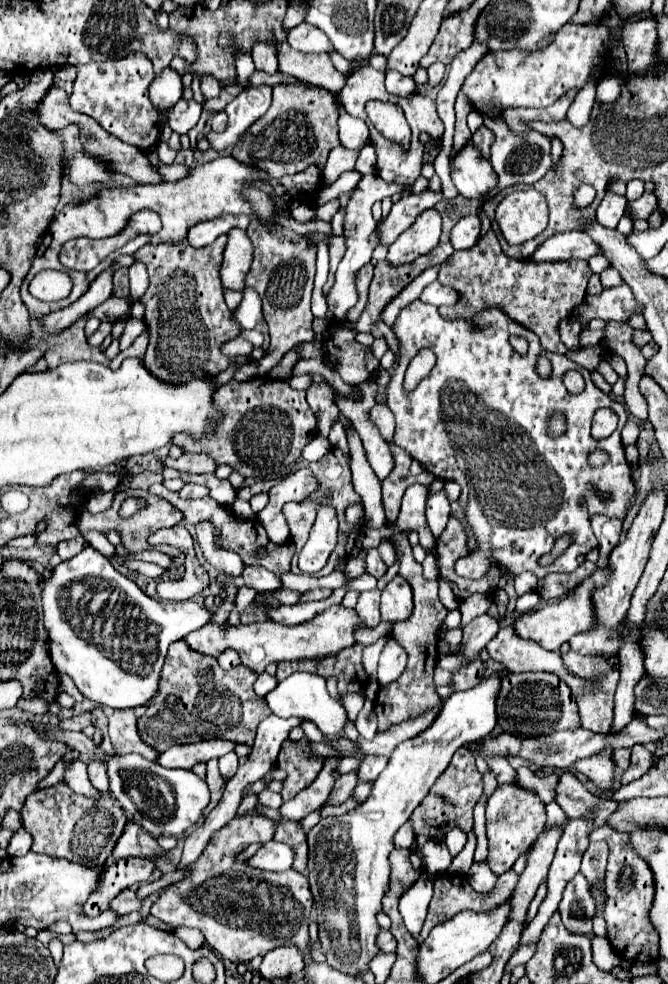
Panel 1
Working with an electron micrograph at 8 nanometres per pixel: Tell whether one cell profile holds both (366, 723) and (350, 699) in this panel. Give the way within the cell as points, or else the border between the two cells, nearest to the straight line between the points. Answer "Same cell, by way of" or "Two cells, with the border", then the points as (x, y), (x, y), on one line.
Two cells, with the border (355, 723), (357, 721), (357, 718), (359, 717), (359, 714), (361, 713), (361, 710), (363, 709), (365, 699)

